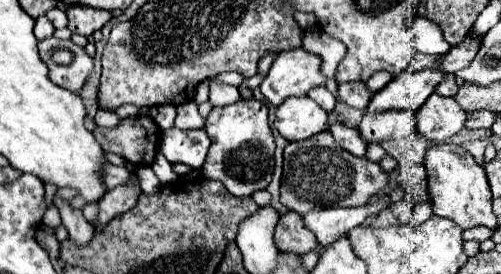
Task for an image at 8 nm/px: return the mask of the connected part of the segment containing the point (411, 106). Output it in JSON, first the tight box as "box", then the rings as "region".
{"box":[367,64,447,112],"region":[[[435,64],[431,68],[425,68],[421,72],[410,72],[405,70],[399,76],[395,76],[383,90],[379,90],[379,94],[375,94],[367,106],[367,112],[383,112],[383,110],[411,110],[417,112],[419,106],[433,94],[435,86],[443,80],[443,74],[447,74],[443,70],[441,64]]]}

